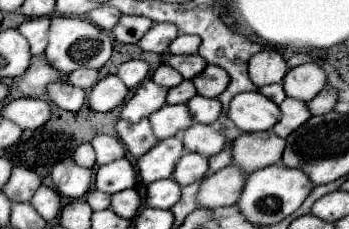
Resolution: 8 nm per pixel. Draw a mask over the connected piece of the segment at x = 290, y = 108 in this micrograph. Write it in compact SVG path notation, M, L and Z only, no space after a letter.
M285 98L281 102L281 112L283 112L283 118L273 126L273 132L277 136L283 136L287 138L291 132L295 132L301 124L305 124L305 120L311 118L311 112L307 108L305 102L301 100L293 100L293 98Z

